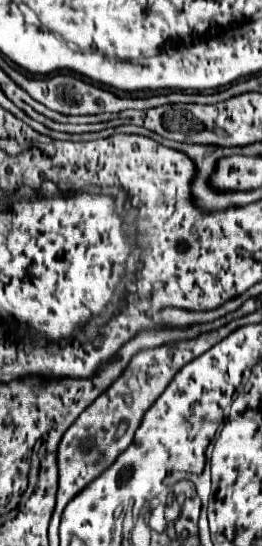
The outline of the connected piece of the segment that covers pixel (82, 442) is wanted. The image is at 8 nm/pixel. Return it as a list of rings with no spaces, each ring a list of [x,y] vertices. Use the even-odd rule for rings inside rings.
[[[220,330],[202,334],[188,342],[178,342],[154,350],[144,350],[136,354],[126,368],[126,372],[98,398],[94,400],[66,430],[60,446],[58,446],[58,494],[54,512],[62,512],[64,506],[72,500],[78,490],[82,490],[92,478],[102,474],[126,446],[130,446],[136,428],[144,412],[156,402],[156,398],[166,390],[172,378],[180,372],[182,366],[210,350],[220,340]]]

